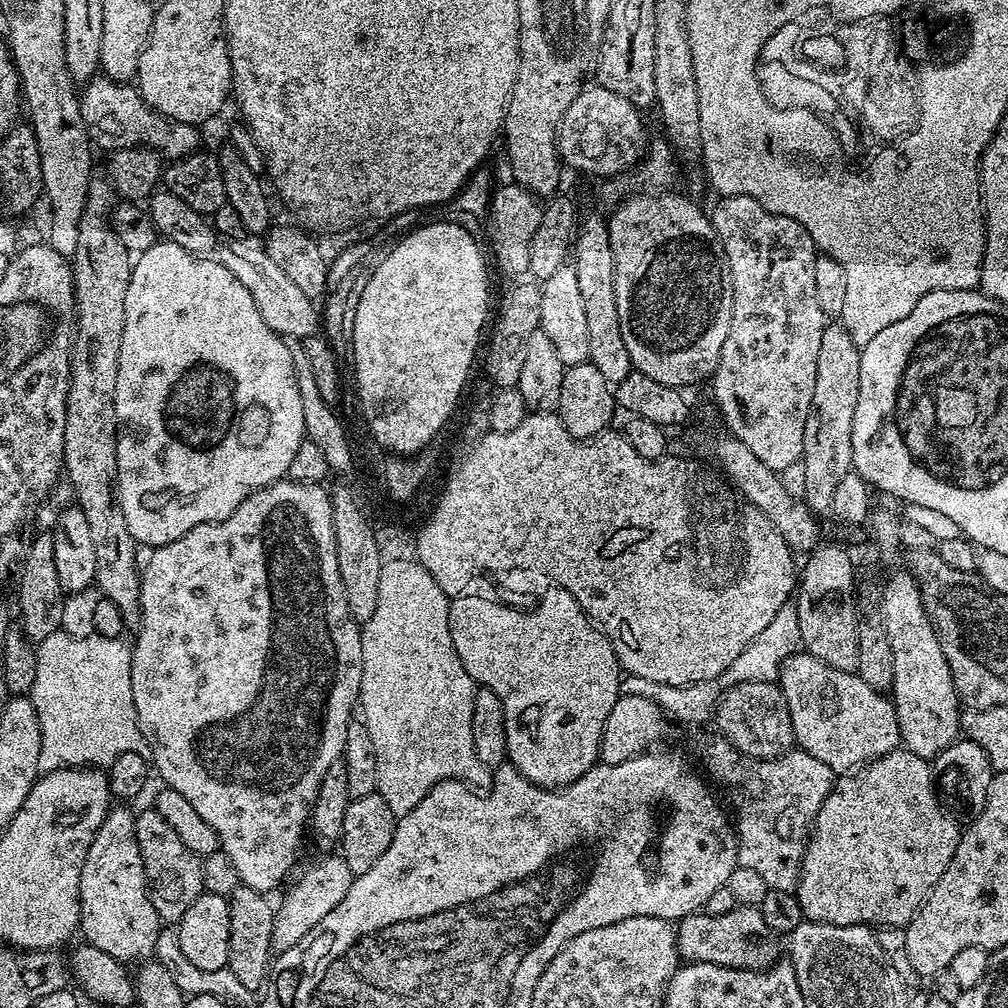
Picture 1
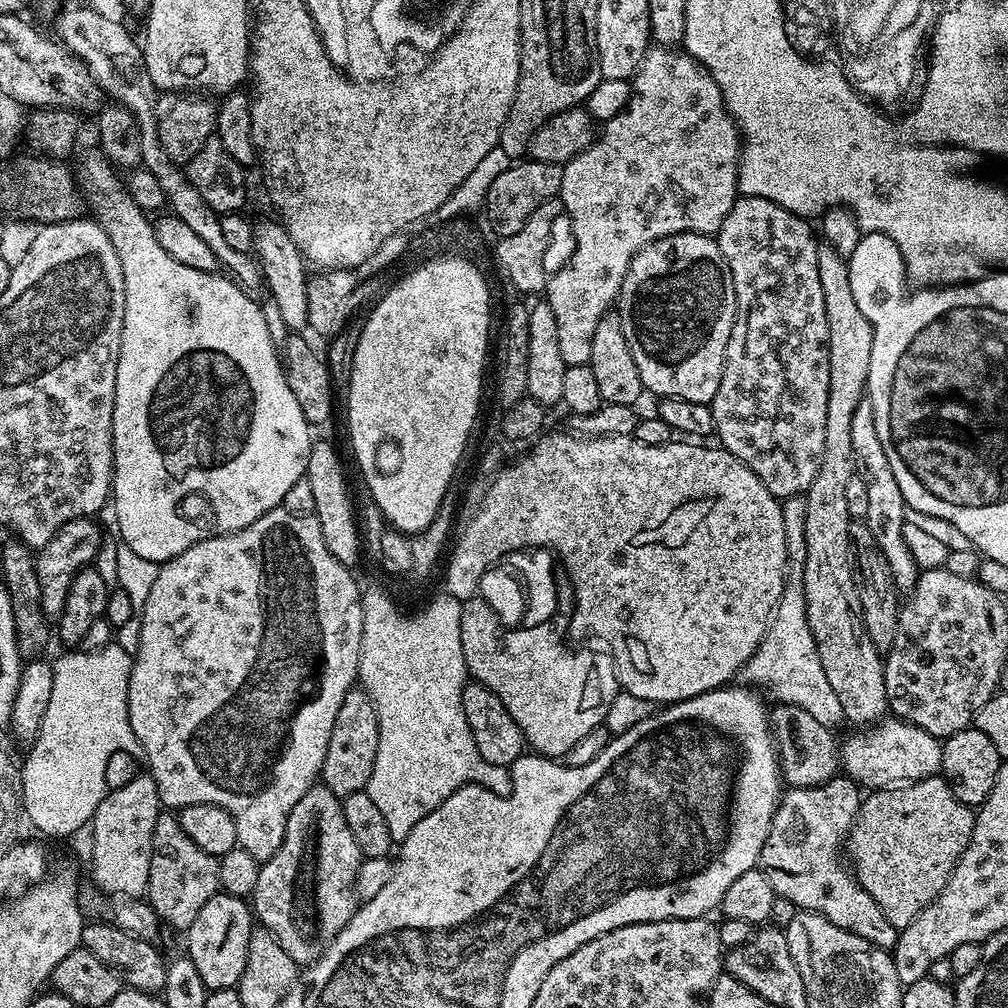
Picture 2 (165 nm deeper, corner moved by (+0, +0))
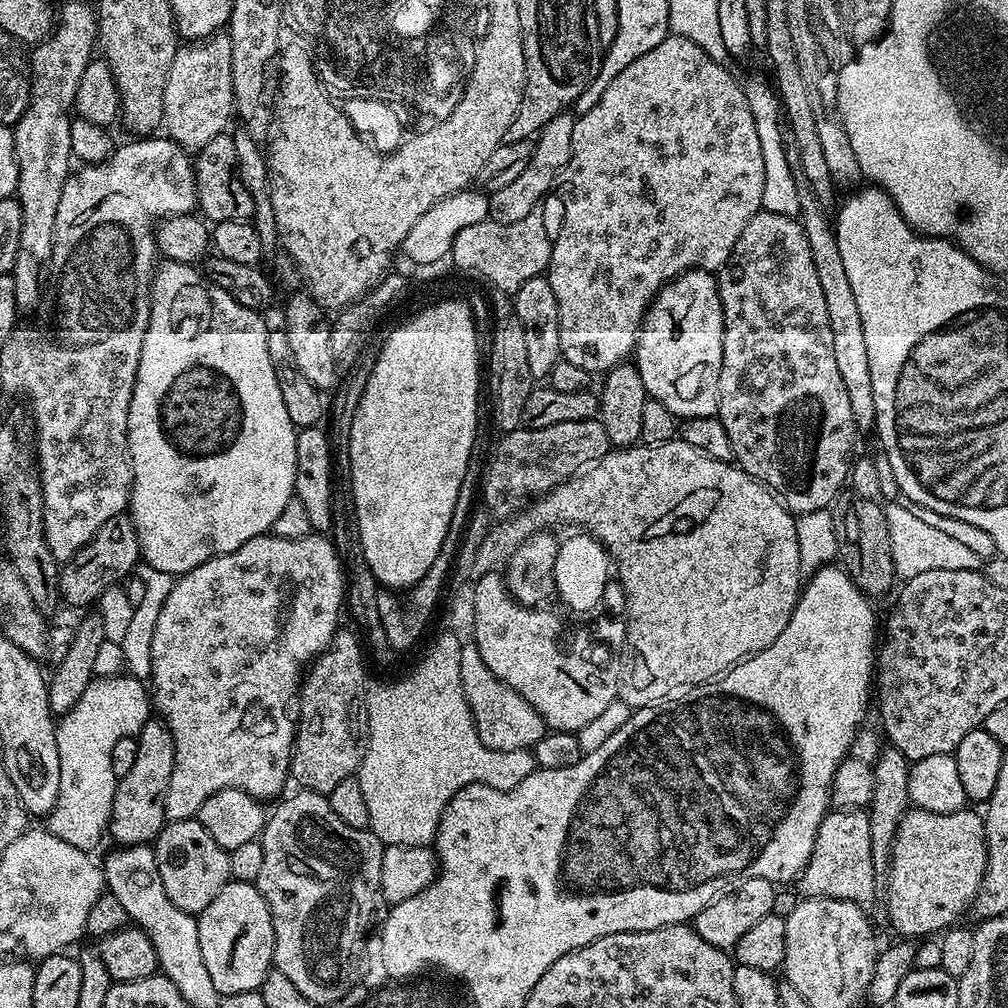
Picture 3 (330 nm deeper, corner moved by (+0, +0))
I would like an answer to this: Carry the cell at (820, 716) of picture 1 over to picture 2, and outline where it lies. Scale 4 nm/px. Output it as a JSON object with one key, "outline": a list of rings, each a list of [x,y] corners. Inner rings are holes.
{"outline":[[[885,718],[857,732],[860,733],[853,740],[845,744],[843,741],[838,751],[843,771],[865,789],[913,784],[940,772],[943,743],[918,726],[907,724],[905,720]]]}

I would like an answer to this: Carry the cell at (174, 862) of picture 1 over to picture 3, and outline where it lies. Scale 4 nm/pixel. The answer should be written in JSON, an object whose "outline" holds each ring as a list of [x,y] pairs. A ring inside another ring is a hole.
{"outline":[[[195,818],[191,820],[168,820],[164,829],[157,834],[154,851],[158,862],[158,875],[166,889],[166,898],[178,906],[178,910],[198,914],[222,894],[232,879],[230,874],[229,849],[218,846],[213,836]]]}

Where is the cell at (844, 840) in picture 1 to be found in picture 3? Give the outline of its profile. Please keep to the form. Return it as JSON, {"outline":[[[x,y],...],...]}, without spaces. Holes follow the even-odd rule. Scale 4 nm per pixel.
{"outline":[[[913,807],[905,812],[898,826],[898,834],[892,851],[892,865],[888,875],[888,918],[900,938],[932,938],[953,927],[956,920],[972,907],[972,899],[982,886],[986,874],[988,847],[984,833],[984,817],[979,811],[934,814],[930,810]]]}

